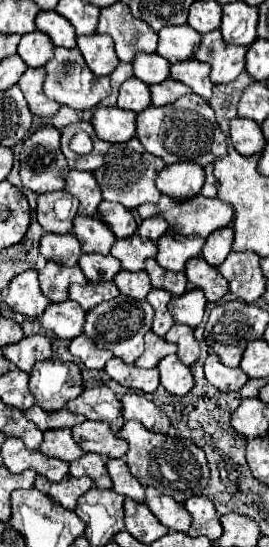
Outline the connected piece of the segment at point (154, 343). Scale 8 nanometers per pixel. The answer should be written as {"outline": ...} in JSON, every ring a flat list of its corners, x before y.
{"outline":[[154,332,146,334,146,350,144,354,134,362,138,368,156,368,156,364,168,356,168,354,176,354,176,344,166,342,164,338,156,336]]}

